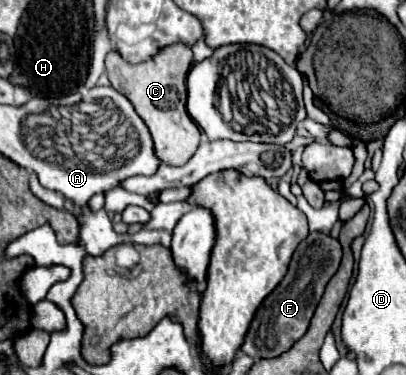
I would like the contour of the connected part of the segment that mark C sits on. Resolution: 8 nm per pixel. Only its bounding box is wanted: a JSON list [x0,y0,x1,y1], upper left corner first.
[106,45,200,165]

